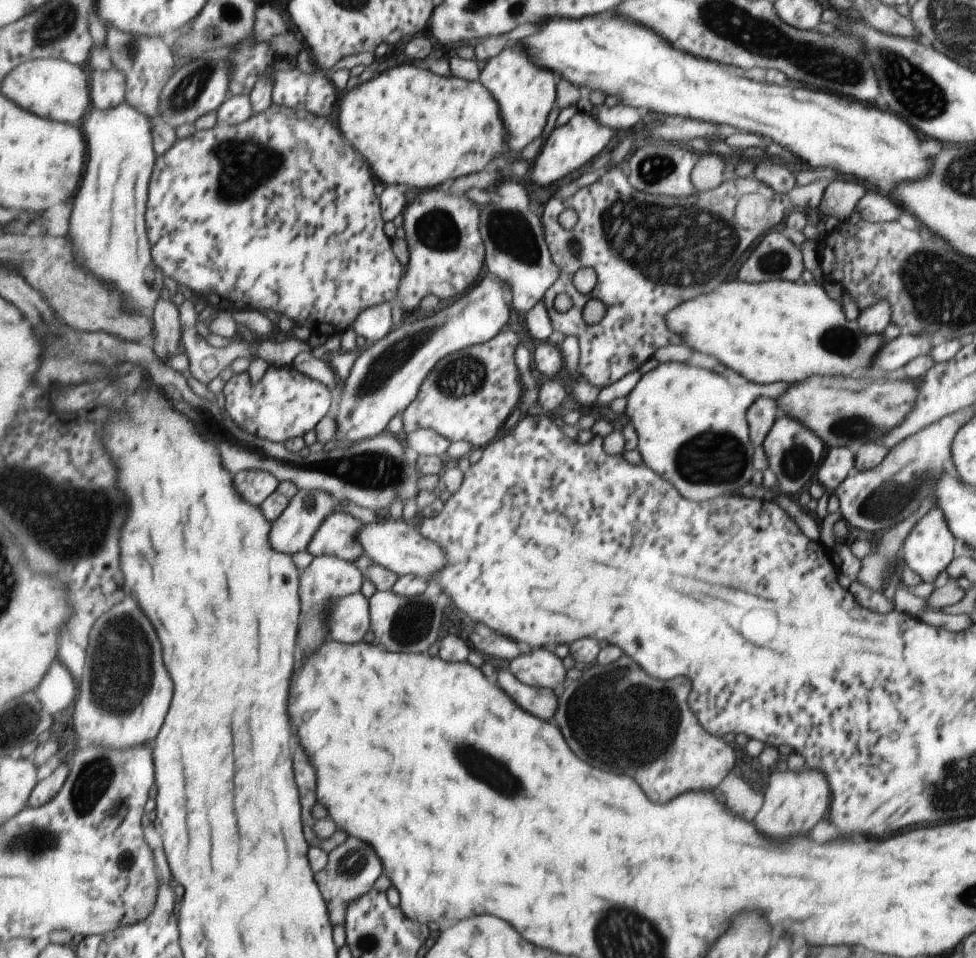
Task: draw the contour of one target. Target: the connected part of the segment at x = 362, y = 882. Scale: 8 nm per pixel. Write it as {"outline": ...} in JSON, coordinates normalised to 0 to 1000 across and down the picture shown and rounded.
{"outline":[[[357,875],[347,885],[337,890],[337,902],[331,910],[325,910],[325,919],[329,919],[329,927],[333,927],[333,935],[337,935],[337,948],[341,948],[341,967],[351,965],[353,968],[359,945],[380,931],[392,912],[392,899],[386,896],[384,887],[370,876]]]}

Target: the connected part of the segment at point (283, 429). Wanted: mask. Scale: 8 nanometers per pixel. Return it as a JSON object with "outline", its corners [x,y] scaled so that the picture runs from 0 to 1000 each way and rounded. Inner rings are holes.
{"outline":[[[296,381],[291,383],[276,382],[268,396],[262,400],[257,399],[253,387],[239,390],[231,402],[228,411],[231,428],[250,450],[281,462],[293,462],[300,457],[313,455],[317,449],[323,449],[323,445],[337,432],[337,428],[341,424],[340,408],[331,399],[316,395],[313,390],[300,386]]]}

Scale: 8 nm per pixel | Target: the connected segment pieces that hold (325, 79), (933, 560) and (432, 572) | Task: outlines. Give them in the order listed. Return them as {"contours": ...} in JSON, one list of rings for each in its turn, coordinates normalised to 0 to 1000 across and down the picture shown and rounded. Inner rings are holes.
{"contours":[[[[284,74],[281,77],[279,103],[282,110],[313,114],[326,122],[344,123],[347,100],[337,77],[313,77],[305,74]]],[[[962,529],[953,530],[946,539],[941,541],[925,563],[922,572],[923,588],[931,596],[941,599],[945,608],[956,609],[958,602],[966,593],[970,593],[976,584],[976,556],[971,550],[967,535]]],[[[392,538],[390,545],[385,543],[383,547],[373,548],[367,556],[367,566],[372,569],[375,578],[385,588],[402,595],[410,602],[413,600],[425,600],[444,604],[459,588],[457,574],[447,566],[433,559],[433,556],[422,548],[417,548],[413,543],[403,544]]]]}

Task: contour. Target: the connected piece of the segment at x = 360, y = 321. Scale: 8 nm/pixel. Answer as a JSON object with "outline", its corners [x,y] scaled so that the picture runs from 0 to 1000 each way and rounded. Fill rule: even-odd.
{"outline":[[[392,316],[373,324],[366,331],[362,343],[366,350],[384,358],[394,353],[403,344],[404,340],[401,317]]]}

